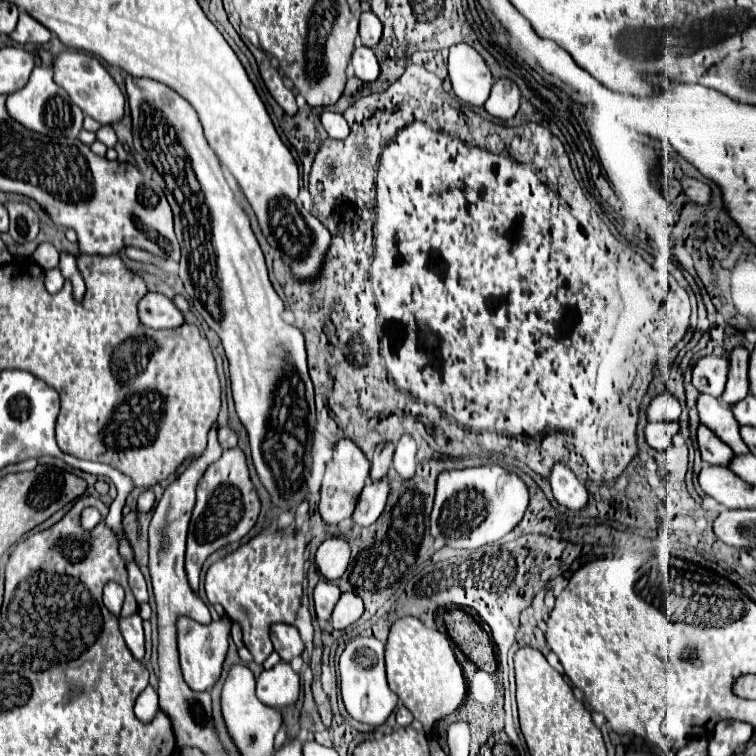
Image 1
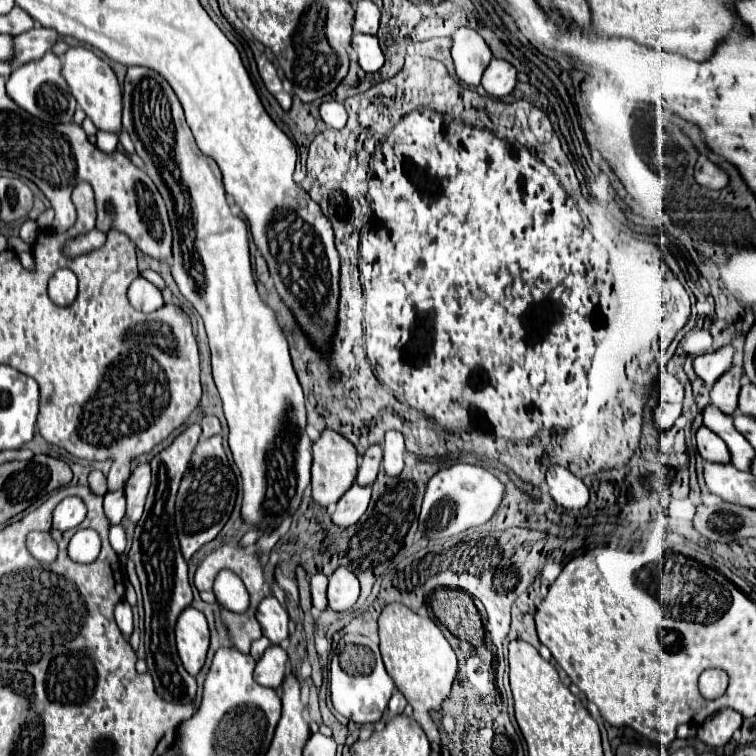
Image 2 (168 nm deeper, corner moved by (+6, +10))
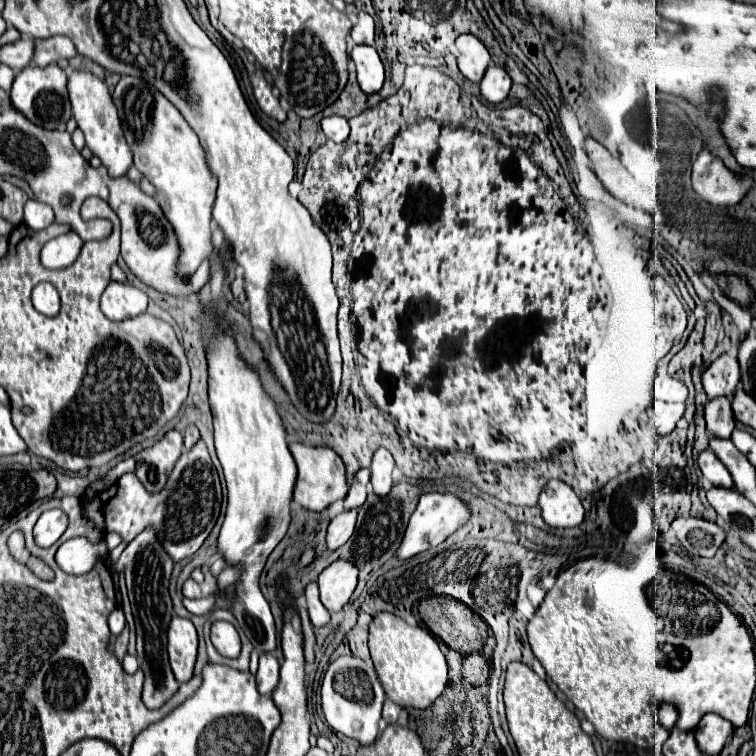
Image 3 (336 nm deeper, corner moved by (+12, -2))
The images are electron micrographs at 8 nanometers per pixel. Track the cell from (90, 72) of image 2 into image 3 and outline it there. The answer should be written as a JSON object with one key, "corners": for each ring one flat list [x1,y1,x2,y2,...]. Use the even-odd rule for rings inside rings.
{"corners":[[72,70,68,76,68,92,70,92,70,102,72,102,72,114,78,122,78,128,84,132,86,146,92,150,94,156,100,158,102,166,108,168,110,178,126,176,126,172,132,166,132,150,126,144,120,118,118,118,116,106,112,102,112,96,106,84,90,72]]}

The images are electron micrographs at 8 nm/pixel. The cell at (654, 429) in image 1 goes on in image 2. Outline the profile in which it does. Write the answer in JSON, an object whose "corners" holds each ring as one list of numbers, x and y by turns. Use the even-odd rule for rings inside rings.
{"corners":[[683,399,680,400,680,402,666,402,666,400,660,400,660,404,654,408,654,426,658,428,658,430,668,430,668,428,672,428,672,424,674,424,674,420,680,416,680,412,682,412,682,402]]}

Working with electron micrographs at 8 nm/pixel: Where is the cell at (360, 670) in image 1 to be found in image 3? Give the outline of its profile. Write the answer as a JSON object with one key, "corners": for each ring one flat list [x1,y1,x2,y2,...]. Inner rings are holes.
{"corners":[[340,656,328,666,322,682,322,710,328,726,360,744,372,744,378,736,380,708,384,704,384,690,374,672,374,666,354,656]]}

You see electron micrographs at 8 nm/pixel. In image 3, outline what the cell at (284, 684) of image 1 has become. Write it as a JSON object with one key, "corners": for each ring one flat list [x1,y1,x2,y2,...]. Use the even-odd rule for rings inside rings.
{"corners":[[266,652,260,656,260,664,258,664,258,674,256,674,256,682,258,682,258,690,266,696,272,694,272,690,278,684,278,670,280,664,276,660,274,654]]}

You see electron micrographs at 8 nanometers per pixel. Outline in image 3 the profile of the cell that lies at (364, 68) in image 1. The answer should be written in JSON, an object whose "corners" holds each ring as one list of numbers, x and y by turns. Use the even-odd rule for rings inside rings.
{"corners":[[356,46,352,50,352,60,358,70,358,84,364,94,376,94,384,84,384,64,374,46]]}

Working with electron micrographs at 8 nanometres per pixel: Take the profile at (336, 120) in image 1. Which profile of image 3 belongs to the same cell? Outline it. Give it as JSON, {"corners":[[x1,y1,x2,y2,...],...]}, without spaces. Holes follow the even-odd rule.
{"corners":[[328,116,328,118,324,118,322,120,322,130,334,142,344,142,350,136,348,120,342,118,342,116]]}

